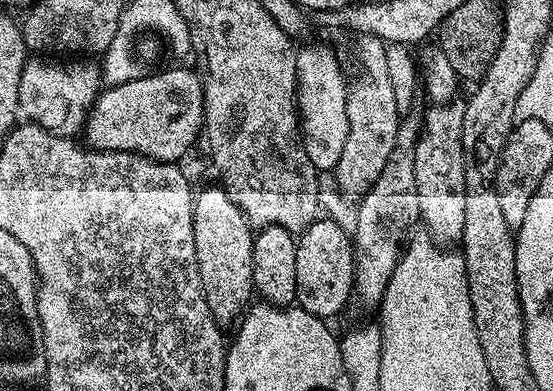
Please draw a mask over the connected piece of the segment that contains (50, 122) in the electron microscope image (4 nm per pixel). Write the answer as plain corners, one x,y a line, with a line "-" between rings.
33,58
23,65
18,82
20,113
30,123
41,125
52,134
71,138
86,125
87,116
101,91
102,73
100,67
89,58
69,58
67,62
49,60
52,59

